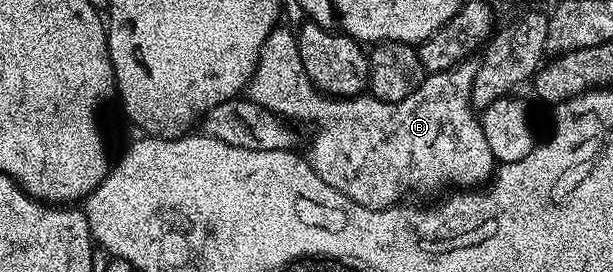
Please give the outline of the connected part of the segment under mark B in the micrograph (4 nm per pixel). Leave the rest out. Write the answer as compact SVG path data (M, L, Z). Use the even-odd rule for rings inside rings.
M277 27L270 31L266 43L262 43L260 62L256 65L246 93L251 100L282 118L297 117L300 121L320 125L312 137L306 160L320 176L322 183L334 187L362 207L385 209L401 204L411 189L416 193L436 193L439 189L447 190L449 187L468 191L492 180L498 162L490 151L490 143L486 143L486 135L482 135L477 110L472 107L472 88L479 67L479 60L469 59L459 61L446 71L427 74L418 91L414 91L414 95L406 95L406 99L398 103L380 101L371 95L329 97L316 88L310 75L306 75L296 33L287 27Z

